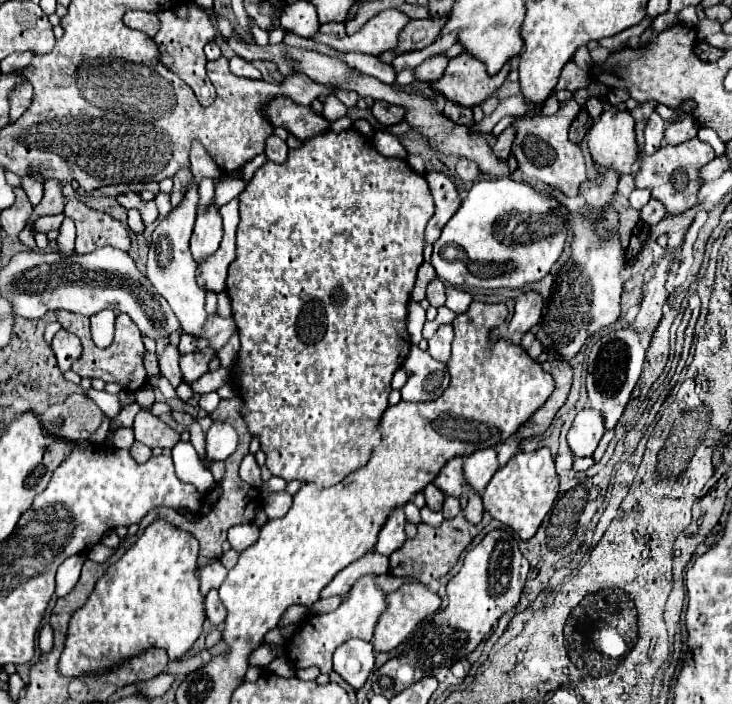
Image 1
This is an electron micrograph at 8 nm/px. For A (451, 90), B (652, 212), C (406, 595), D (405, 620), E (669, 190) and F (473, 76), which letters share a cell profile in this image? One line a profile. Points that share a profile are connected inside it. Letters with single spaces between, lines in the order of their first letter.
A F
B
C D
E

